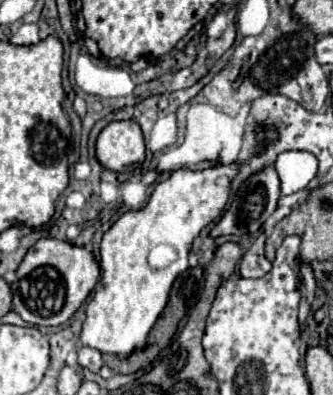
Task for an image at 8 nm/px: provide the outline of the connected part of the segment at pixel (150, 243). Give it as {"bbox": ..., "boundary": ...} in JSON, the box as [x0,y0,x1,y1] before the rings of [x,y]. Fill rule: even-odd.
{"bbox":[80,165,234,355],"boundary":[[[218,165],[204,171],[178,169],[166,181],[158,183],[146,207],[124,213],[102,237],[100,269],[102,277],[86,307],[80,345],[108,355],[130,355],[146,345],[146,337],[166,307],[174,279],[188,269],[188,253],[200,231],[214,221],[226,201],[228,187],[218,185],[222,175],[234,173],[234,165]],[[158,245],[176,249],[174,261],[164,267],[150,267],[148,253]]]}

